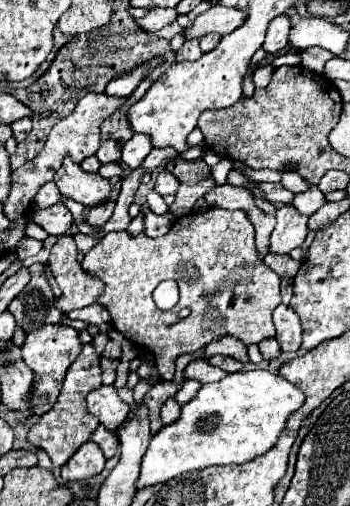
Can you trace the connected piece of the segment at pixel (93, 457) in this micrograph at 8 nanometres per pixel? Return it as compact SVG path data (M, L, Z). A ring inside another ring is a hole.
M89 441L61 467L61 477L65 481L81 481L95 477L105 469L105 461L107 459L103 457L103 451L97 447L97 443Z

